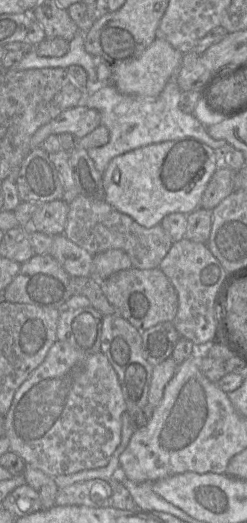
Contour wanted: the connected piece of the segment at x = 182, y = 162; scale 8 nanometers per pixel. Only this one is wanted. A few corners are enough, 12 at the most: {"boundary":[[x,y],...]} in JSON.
{"boundary":[[193,138],[103,172],[105,201],[145,228],[189,214],[217,170]]}

